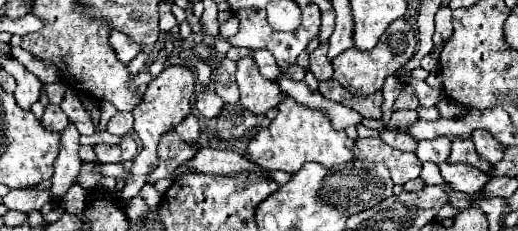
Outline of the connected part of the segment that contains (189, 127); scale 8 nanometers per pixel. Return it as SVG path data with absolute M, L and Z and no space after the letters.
M188 115L182 125L178 125L176 129L180 133L180 137L188 143L188 145L196 145L198 137L200 137L200 127L198 127L198 119L194 115Z

